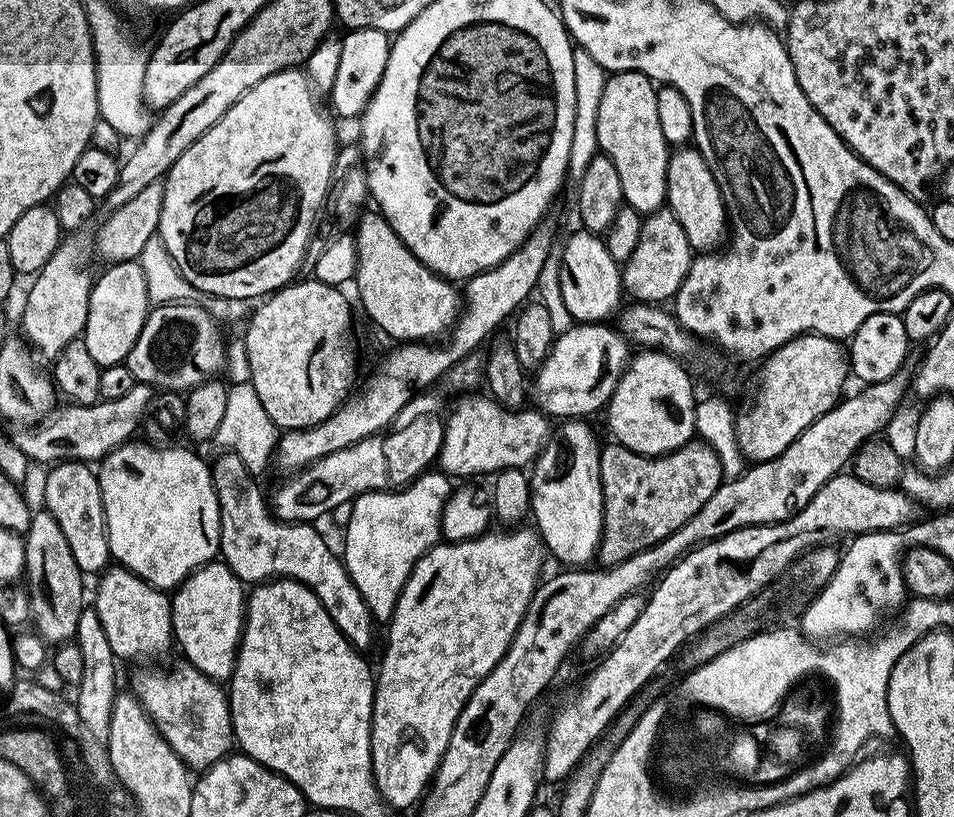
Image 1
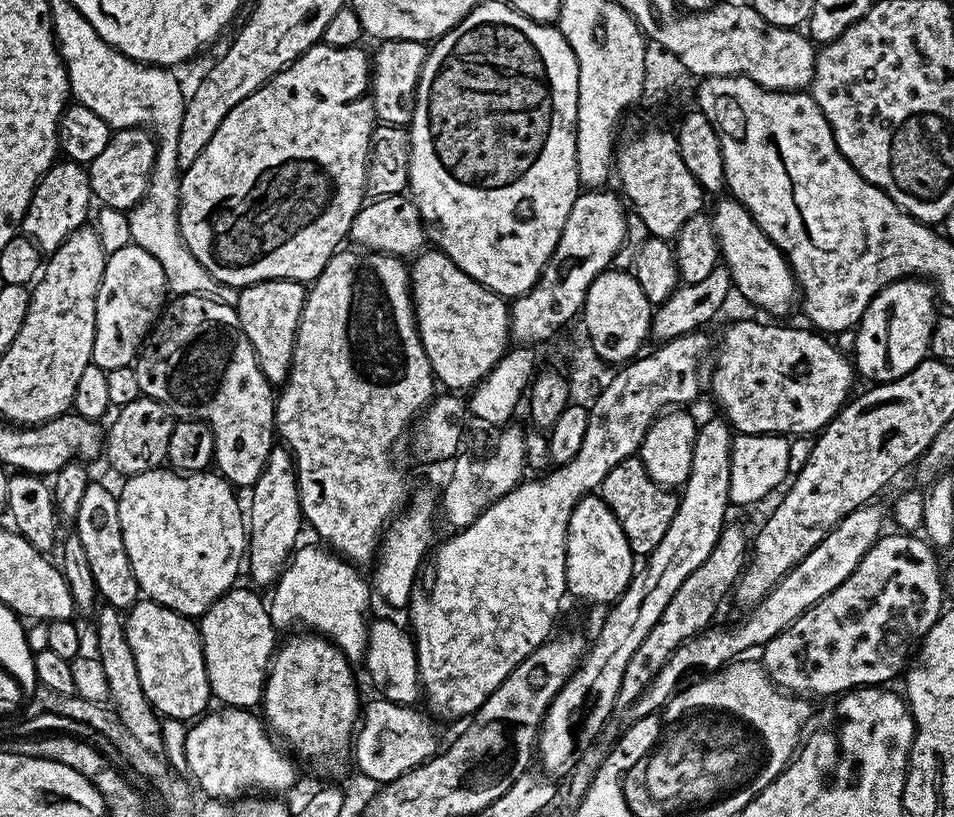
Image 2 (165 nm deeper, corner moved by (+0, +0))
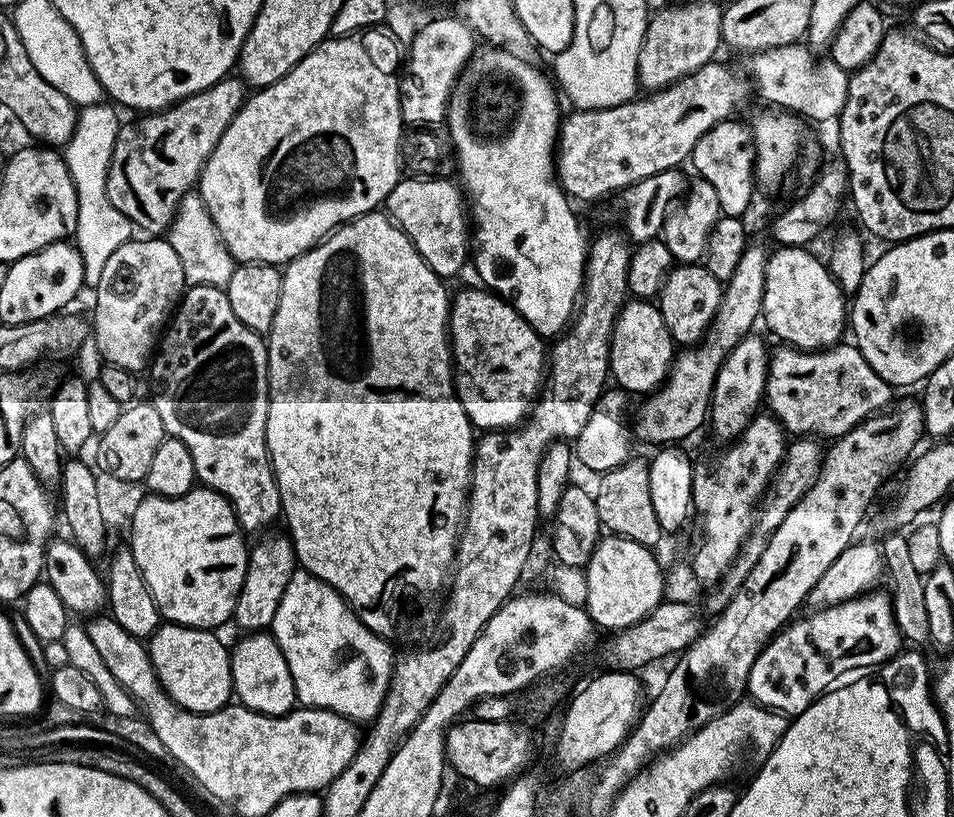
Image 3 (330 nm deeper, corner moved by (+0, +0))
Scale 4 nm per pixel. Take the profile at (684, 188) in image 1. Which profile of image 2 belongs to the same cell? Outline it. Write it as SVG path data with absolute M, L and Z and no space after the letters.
M734 198L720 200L716 204L716 209L711 209L712 229L716 235L716 245L720 248L720 260L728 268L732 275L732 282L735 291L740 291L750 303L756 308L761 308L764 312L769 312L769 317L784 318L784 315L792 308L792 302L796 299L795 277L792 275L792 268L788 265L788 260L780 253L778 246L774 246L772 239L763 232L754 222L754 218L743 208Z

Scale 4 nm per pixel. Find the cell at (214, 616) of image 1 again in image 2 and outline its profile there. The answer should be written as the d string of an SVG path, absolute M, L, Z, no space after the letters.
M233 586L199 617L200 641L212 696L229 708L255 709L264 696L264 680L278 646L278 629L272 624L269 605L251 587Z

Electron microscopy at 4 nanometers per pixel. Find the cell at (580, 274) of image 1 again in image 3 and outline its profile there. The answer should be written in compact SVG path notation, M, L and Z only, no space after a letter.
M629 299L624 309L617 314L612 331L608 359L611 379L629 394L651 394L667 380L673 359L674 345L670 330L666 330L666 322L662 322L659 307L652 300Z

